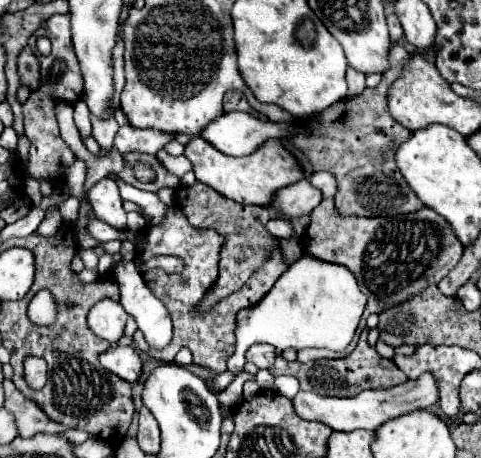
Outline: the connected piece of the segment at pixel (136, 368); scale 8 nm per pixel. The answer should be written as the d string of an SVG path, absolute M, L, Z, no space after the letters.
M110 347L98 355L98 361L102 367L106 367L124 381L134 383L140 377L142 359L134 351L134 347Z

